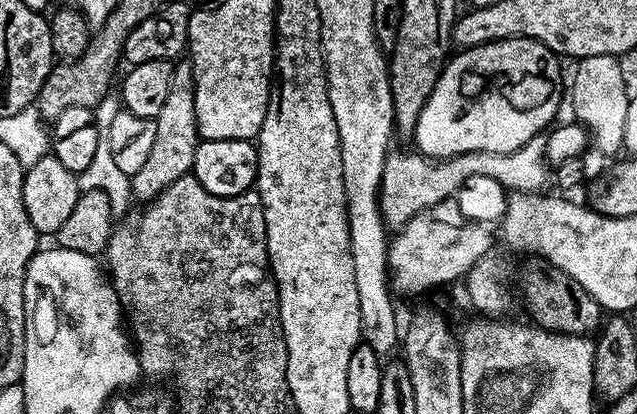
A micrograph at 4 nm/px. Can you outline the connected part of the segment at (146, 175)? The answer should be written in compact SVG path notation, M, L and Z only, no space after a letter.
M182 59L174 65L172 75L172 87L168 87L168 95L164 98L164 107L160 107L160 115L154 118L156 123L156 140L152 143L152 152L148 155L144 167L136 171L136 175L130 179L130 191L133 200L138 203L149 203L160 196L176 179L187 176L194 168L196 159L196 147L199 143L198 128L196 127L196 83L194 82L194 66L189 60Z

